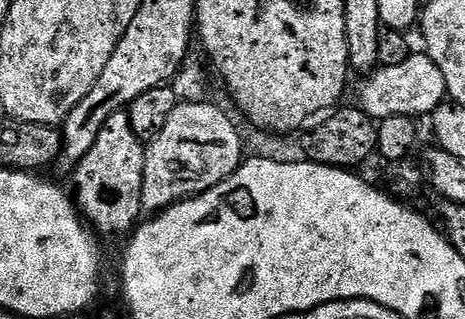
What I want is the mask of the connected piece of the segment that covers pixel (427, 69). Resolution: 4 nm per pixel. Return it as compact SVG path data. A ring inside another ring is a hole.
M411 54L399 66L378 67L364 80L367 81L359 88L357 104L376 122L390 116L427 118L448 99L445 74L437 70L431 57L426 54Z

